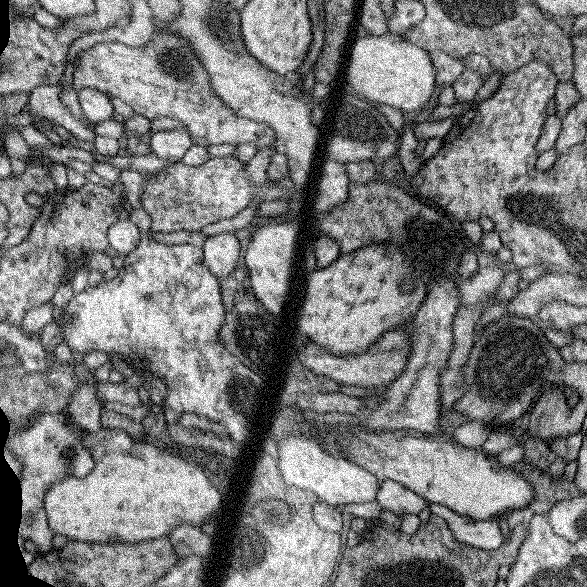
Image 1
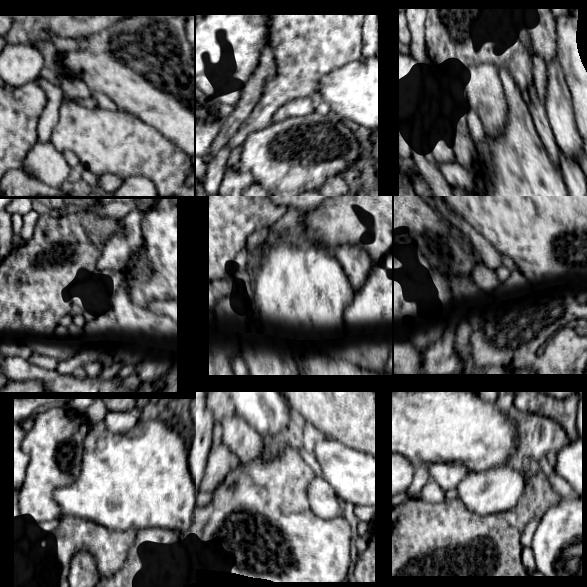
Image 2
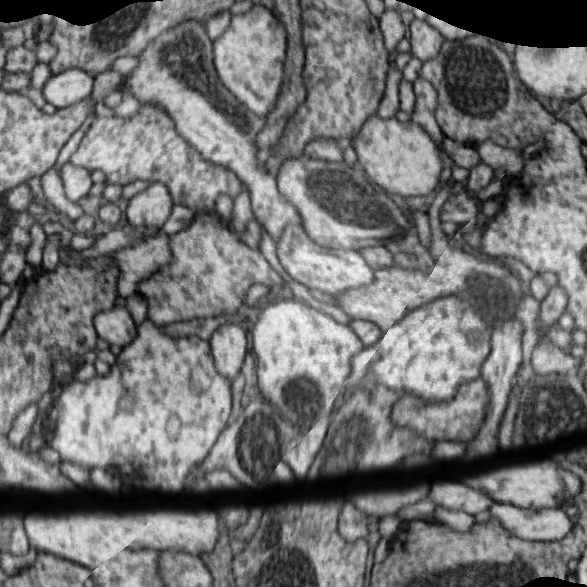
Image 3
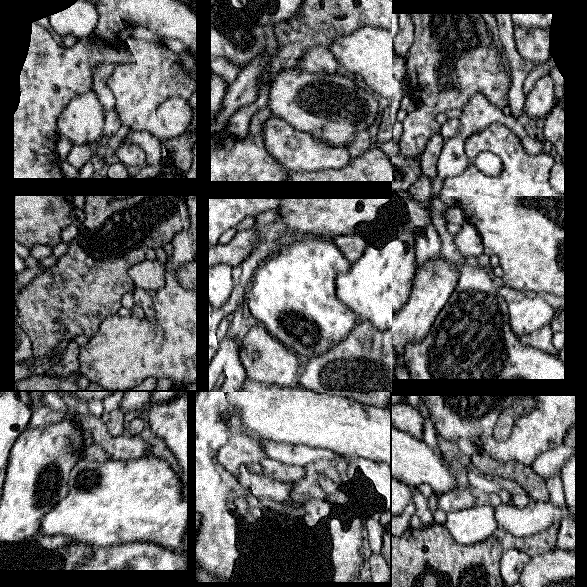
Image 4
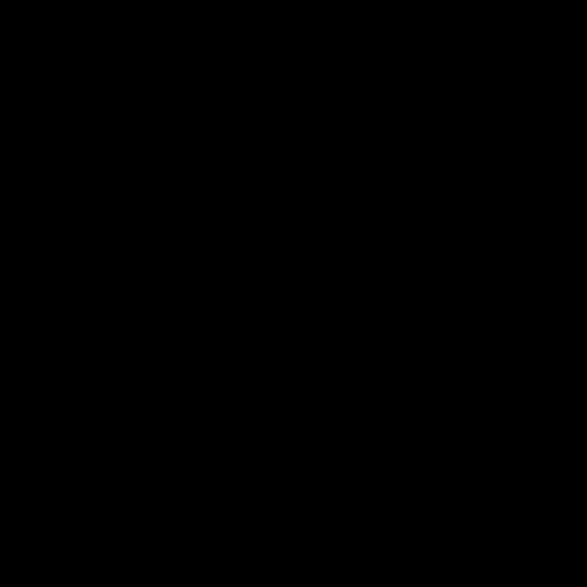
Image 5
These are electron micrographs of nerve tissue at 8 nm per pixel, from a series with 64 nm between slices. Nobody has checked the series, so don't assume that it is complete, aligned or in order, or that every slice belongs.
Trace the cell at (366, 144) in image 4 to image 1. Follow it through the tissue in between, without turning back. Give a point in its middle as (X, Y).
(360, 172)

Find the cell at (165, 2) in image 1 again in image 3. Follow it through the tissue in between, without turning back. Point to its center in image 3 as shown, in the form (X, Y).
(127, 64)

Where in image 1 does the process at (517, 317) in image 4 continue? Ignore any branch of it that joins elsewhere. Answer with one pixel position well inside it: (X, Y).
(561, 316)

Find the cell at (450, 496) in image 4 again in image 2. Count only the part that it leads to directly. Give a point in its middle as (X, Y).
(448, 477)

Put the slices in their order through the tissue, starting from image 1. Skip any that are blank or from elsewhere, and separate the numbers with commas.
1, 3, 2, 4

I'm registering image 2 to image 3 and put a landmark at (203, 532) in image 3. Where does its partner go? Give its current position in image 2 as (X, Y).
(180, 501)

